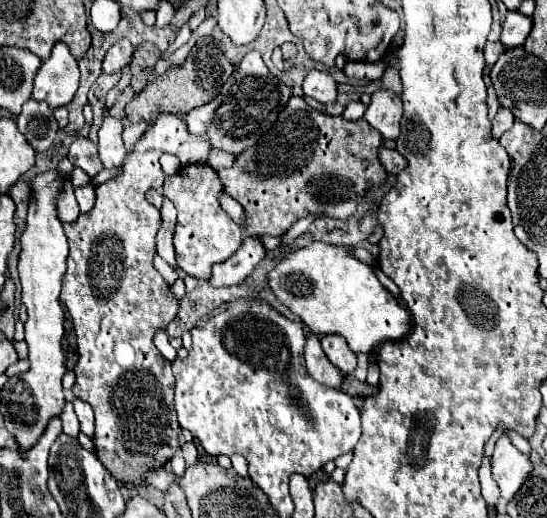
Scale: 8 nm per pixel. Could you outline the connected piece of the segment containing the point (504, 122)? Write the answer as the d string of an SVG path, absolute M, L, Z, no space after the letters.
M499 109L499 113L495 115L495 119L493 119L493 125L491 125L491 135L495 137L495 139L499 139L505 131L509 131L511 127L513 127L513 113L509 113L509 109Z

